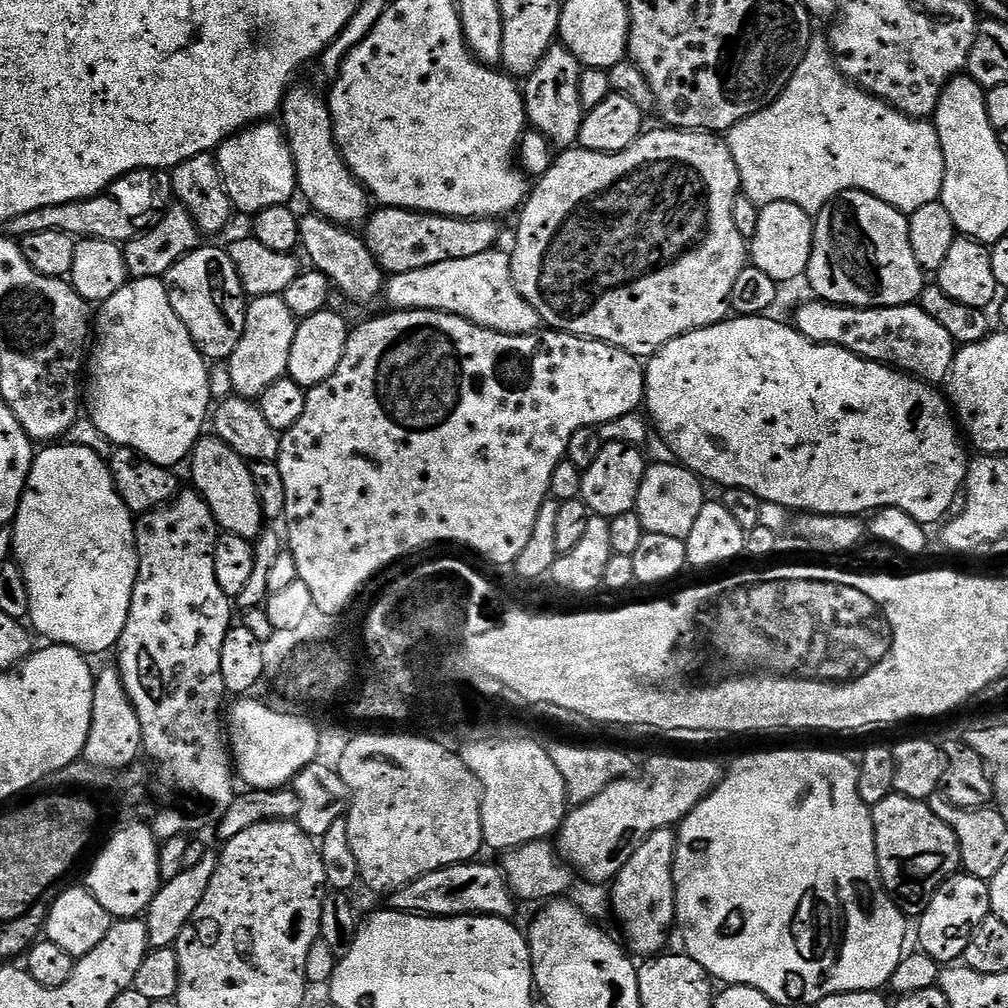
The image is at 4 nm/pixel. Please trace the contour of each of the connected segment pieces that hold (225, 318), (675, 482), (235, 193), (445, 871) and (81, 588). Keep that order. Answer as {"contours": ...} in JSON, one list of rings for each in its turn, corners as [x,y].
{"contours":[[[[198,246],[188,256],[183,256],[179,262],[162,277],[170,294],[170,306],[174,306],[174,314],[182,318],[186,330],[190,330],[196,349],[209,362],[224,362],[234,354],[238,342],[242,338],[242,330],[246,326],[246,314],[250,303],[238,278],[238,270],[234,270],[234,262],[230,254],[223,248],[204,248]]],[[[679,462],[672,464],[649,463],[644,470],[642,486],[638,490],[635,512],[642,522],[645,533],[667,534],[669,538],[687,540],[699,511],[706,503],[705,485],[691,468]]],[[[257,122],[242,128],[215,149],[224,189],[237,213],[255,214],[270,206],[288,204],[291,196],[297,195],[296,164],[292,161],[292,152],[281,125],[272,123],[276,122]]],[[[469,862],[467,864],[451,864],[438,870],[430,870],[416,880],[410,881],[402,888],[397,888],[391,893],[391,907],[397,912],[410,912],[422,916],[503,916],[511,917],[512,911],[518,906],[518,900],[513,896],[508,883],[504,880],[503,871],[492,864]]],[[[56,442],[51,446],[35,453],[32,461],[32,469],[28,475],[28,481],[24,487],[24,493],[20,499],[20,505],[16,511],[16,519],[11,525],[12,529],[12,551],[14,559],[20,565],[22,574],[26,578],[26,590],[30,590],[30,624],[37,633],[45,636],[45,641],[54,644],[65,644],[71,648],[76,648],[79,652],[93,654],[92,652],[108,652],[117,647],[122,638],[122,630],[126,626],[126,618],[130,614],[130,602],[134,594],[134,586],[138,578],[138,550],[136,549],[136,520],[134,513],[122,502],[118,490],[114,486],[112,469],[106,463],[105,457],[94,454],[86,446],[69,444],[67,442]]]]}

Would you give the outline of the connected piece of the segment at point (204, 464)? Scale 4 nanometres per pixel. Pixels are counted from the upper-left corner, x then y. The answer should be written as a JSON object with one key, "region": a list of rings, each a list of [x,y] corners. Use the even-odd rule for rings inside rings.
{"region":[[[215,434],[205,435],[196,443],[190,457],[192,464],[192,480],[195,491],[210,506],[217,525],[230,534],[238,534],[253,542],[266,527],[262,514],[262,506],[258,502],[258,494],[254,490],[254,478],[250,478],[249,461],[244,460],[226,442],[222,442]]]}

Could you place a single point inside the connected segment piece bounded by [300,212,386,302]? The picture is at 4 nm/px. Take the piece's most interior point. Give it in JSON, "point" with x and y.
{"point":[344,257]}

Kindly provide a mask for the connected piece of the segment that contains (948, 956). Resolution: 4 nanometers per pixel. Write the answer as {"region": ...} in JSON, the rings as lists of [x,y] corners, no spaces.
{"region":[[[953,874],[936,887],[926,910],[918,917],[920,923],[919,951],[934,958],[941,966],[951,965],[963,957],[974,930],[992,911],[988,881],[977,876]]]}

